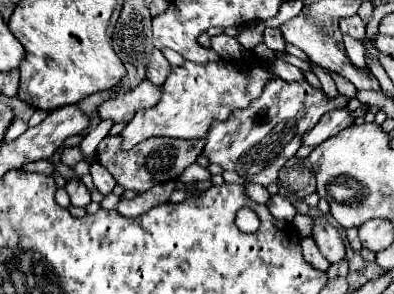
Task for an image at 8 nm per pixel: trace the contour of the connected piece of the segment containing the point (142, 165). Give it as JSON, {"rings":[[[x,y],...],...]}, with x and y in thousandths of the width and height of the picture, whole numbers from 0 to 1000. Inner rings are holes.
{"rings":[[[272,463],[246,503],[246,544],[266,565],[297,626],[348,653],[368,653],[393,626],[414,626],[459,599],[459,585],[495,551],[520,497],[520,469],[505,476],[449,476],[449,469],[373,469],[368,483],[338,497],[332,510],[307,510],[302,463]]]}

